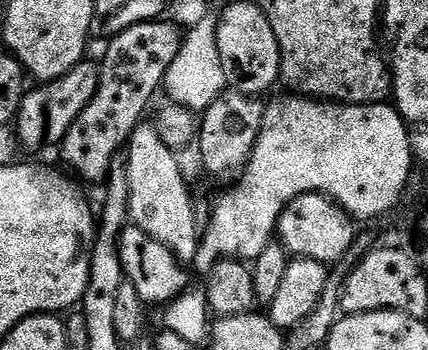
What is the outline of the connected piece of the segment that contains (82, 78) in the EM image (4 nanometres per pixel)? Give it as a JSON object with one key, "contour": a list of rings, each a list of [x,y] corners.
{"contour":[[[83,59],[72,71],[68,71],[55,81],[39,84],[38,89],[31,88],[20,103],[20,111],[16,118],[16,140],[23,150],[42,149],[45,145],[61,146],[64,135],[68,135],[68,127],[80,119],[80,111],[92,103],[98,90],[99,66]]]}

